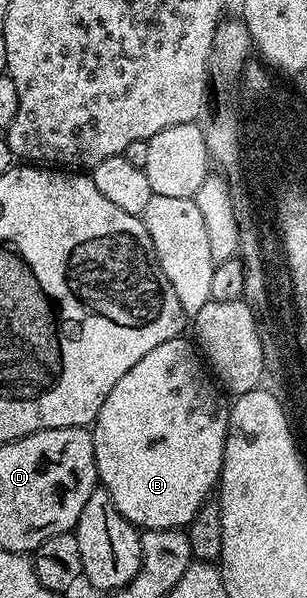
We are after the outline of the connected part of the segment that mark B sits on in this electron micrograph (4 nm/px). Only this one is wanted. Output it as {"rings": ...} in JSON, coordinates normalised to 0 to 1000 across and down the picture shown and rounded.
{"rings":[[[577,564],[489,584],[489,590],[358,651],[358,664],[332,671],[332,684],[296,716],[322,806],[371,838],[384,858],[450,885],[609,883],[717,806],[749,681],[717,669],[720,649],[684,625],[655,589],[616,574],[599,564]]]}

